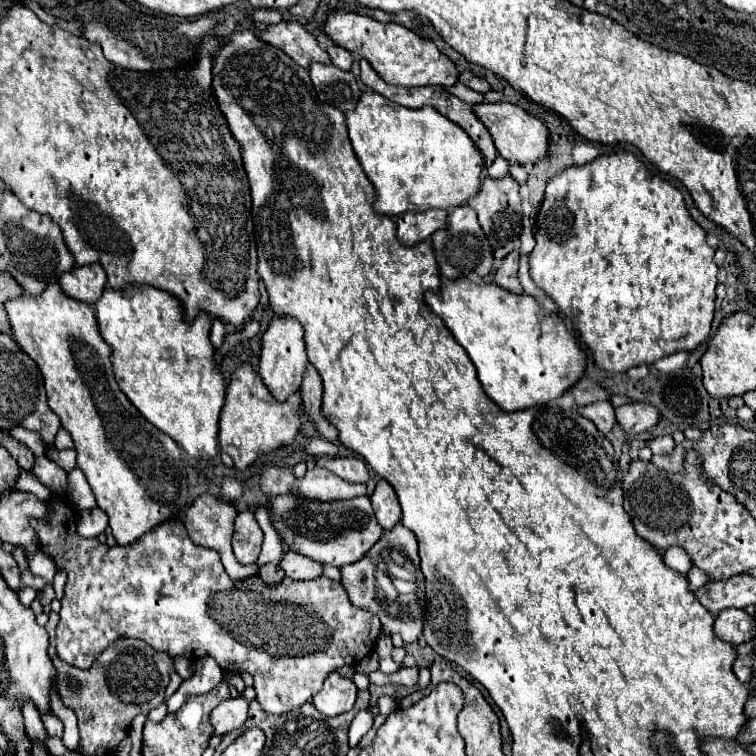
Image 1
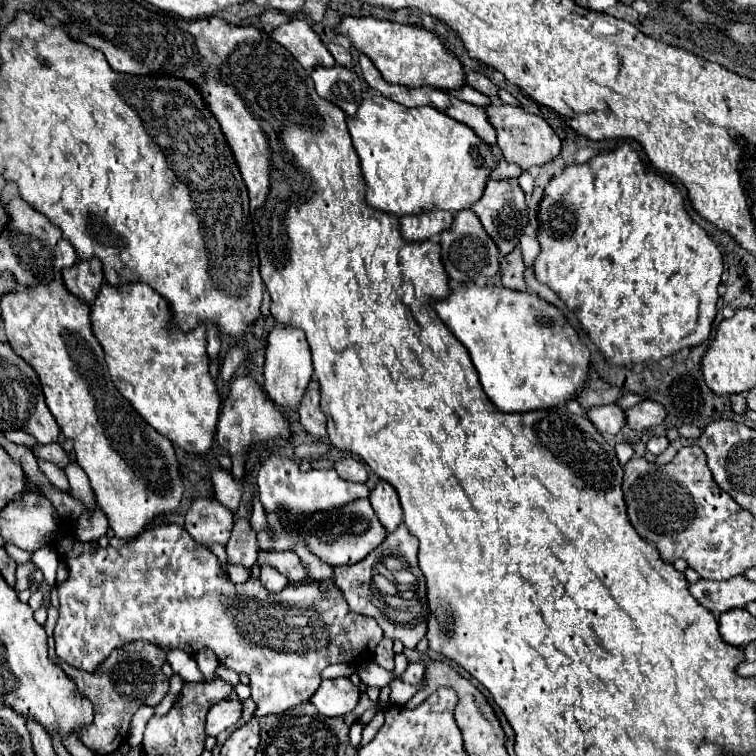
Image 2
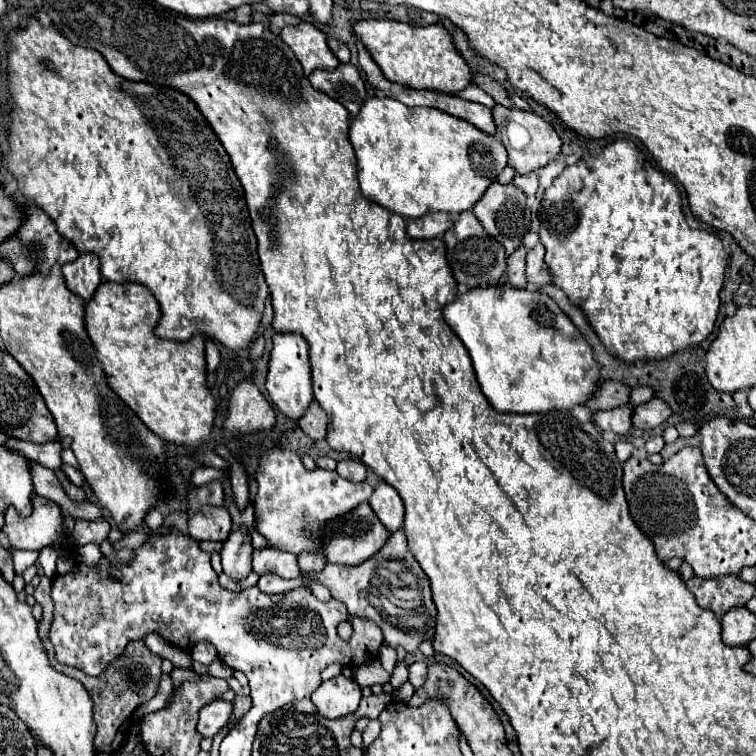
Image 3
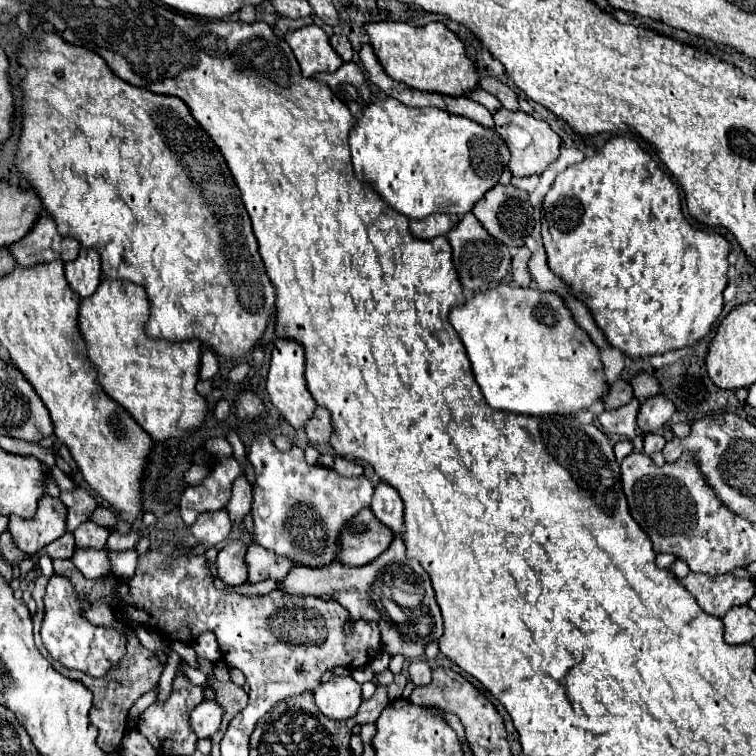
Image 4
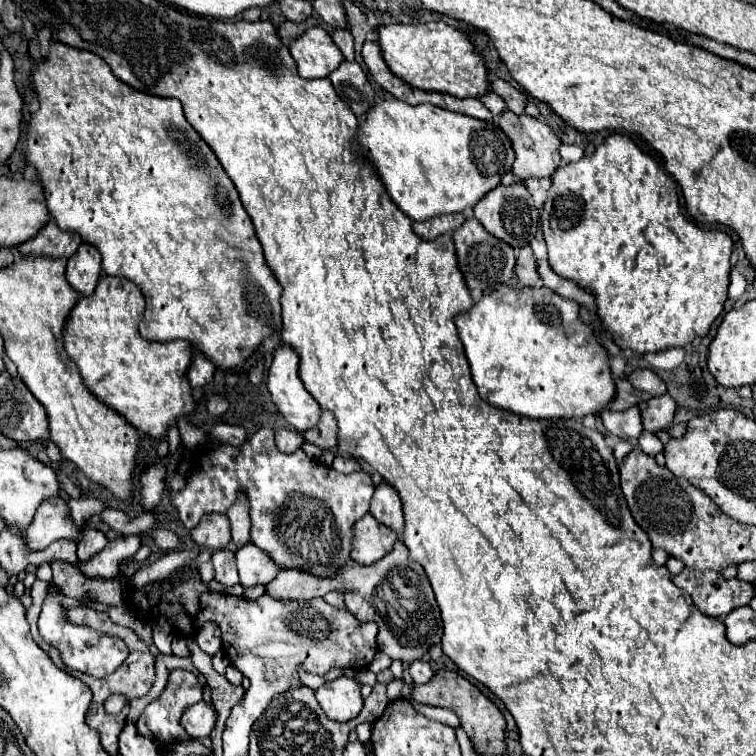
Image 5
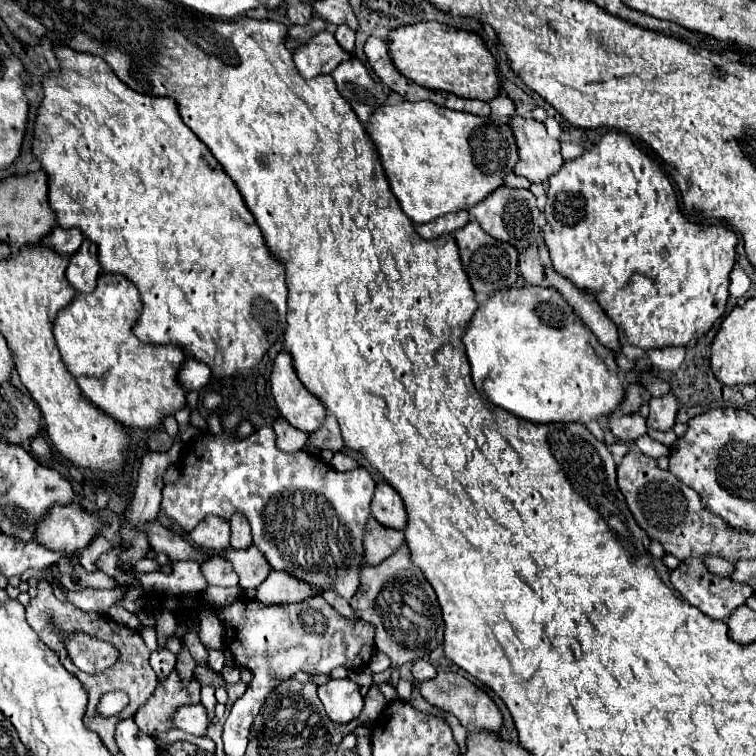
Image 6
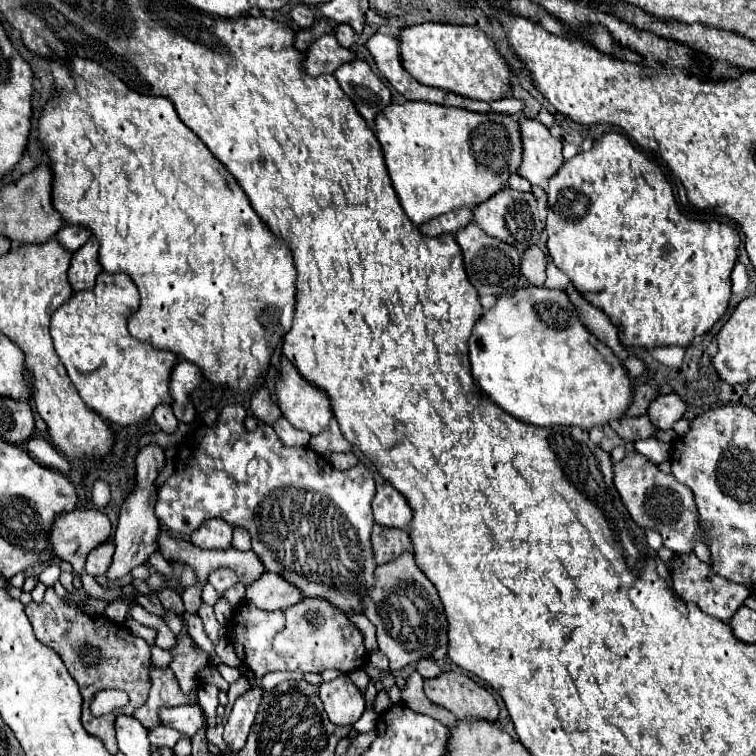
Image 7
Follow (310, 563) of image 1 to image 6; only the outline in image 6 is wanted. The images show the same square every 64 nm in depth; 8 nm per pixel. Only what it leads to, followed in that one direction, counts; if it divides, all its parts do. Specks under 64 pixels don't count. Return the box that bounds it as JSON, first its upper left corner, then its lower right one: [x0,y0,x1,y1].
[218,546,272,590]

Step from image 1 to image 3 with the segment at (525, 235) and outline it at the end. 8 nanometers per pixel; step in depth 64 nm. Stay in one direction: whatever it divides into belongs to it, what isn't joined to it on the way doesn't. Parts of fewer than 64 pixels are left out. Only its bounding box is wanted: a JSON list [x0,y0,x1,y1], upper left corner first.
[526,243,552,290]

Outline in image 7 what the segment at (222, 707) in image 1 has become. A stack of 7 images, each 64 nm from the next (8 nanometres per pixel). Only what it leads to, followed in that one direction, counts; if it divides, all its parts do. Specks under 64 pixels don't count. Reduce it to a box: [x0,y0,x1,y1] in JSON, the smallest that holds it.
[160,704,204,736]

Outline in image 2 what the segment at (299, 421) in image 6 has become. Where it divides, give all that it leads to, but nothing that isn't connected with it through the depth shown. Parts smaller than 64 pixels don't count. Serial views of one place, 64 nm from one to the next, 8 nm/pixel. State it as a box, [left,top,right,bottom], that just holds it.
[264,326,312,410]

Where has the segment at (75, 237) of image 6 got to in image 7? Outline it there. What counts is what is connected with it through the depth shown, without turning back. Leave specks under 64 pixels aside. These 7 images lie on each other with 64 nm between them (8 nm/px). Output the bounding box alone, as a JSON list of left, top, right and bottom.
[58,226,90,252]

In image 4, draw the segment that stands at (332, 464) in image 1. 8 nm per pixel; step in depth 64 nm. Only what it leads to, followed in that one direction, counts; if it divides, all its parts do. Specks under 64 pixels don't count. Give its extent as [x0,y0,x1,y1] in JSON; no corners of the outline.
[334,456,364,476]

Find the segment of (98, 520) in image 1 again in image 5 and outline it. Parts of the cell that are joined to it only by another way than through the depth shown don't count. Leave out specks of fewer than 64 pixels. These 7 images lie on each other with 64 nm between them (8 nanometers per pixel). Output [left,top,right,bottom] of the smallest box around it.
[78,524,108,562]

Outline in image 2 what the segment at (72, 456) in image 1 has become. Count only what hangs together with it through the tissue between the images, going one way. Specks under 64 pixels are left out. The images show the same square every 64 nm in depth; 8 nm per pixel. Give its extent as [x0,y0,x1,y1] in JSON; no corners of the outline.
[30,442,68,468]

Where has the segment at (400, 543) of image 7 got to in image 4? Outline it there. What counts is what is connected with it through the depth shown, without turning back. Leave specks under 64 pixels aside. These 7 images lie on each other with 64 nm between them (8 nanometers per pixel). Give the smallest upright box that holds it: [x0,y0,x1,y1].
[338,510,394,566]

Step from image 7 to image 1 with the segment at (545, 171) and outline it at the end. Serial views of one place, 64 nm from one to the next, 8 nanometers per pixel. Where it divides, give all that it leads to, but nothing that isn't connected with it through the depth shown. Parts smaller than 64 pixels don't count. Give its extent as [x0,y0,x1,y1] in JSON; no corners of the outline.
[472,102,552,164]

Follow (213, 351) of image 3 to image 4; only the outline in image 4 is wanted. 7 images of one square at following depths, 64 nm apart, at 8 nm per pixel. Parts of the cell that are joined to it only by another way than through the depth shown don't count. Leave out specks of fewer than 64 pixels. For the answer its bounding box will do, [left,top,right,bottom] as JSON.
[198,348,218,380]

